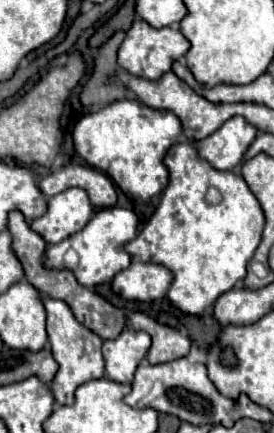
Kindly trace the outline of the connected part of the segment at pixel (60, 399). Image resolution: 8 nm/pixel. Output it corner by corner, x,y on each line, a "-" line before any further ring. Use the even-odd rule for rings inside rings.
42,295
42,301
44,301
44,307
46,307
46,315
48,315
48,341
50,341
50,347
52,347
52,355
60,365
60,369
58,369
54,381
52,381
52,393
54,393
56,403
72,405
74,403
74,391
82,383
104,377
104,357
102,357
102,351
100,351
102,339
96,333
92,333
90,329
86,329
82,323
76,321
68,303
46,297
46,295
-
52,333
54,333
54,343
52,343
-
84,341
92,343
90,353
84,351

